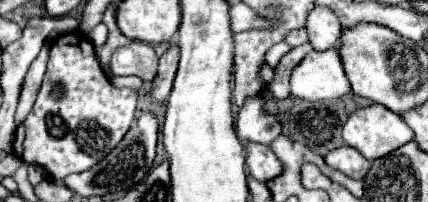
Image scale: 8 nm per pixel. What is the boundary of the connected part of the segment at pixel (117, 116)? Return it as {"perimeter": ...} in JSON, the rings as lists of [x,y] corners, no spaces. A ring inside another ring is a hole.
{"perimeter":[[[62,34],[52,42],[48,70],[38,90],[36,104],[28,118],[18,126],[16,150],[18,158],[42,166],[54,182],[62,182],[70,174],[84,172],[98,164],[128,132],[134,110],[136,90],[116,88],[96,64],[92,42],[80,34]],[[56,82],[64,84],[64,98],[54,100],[50,90]]]}

